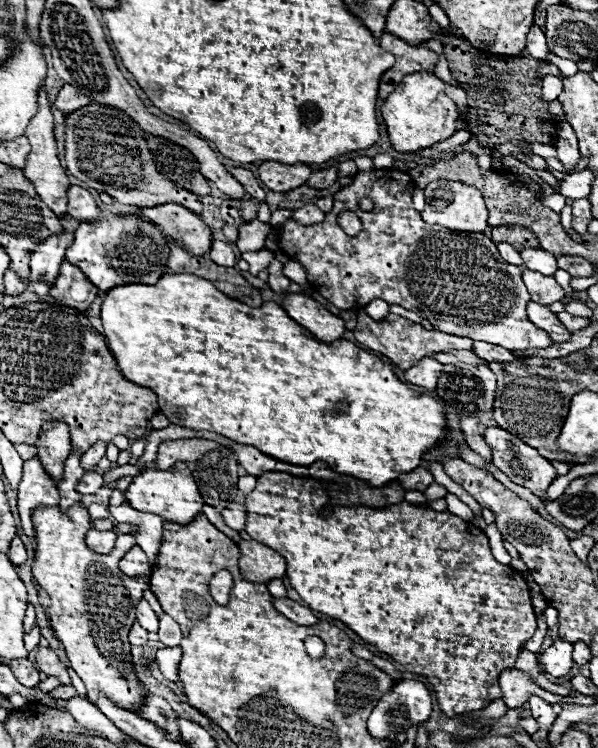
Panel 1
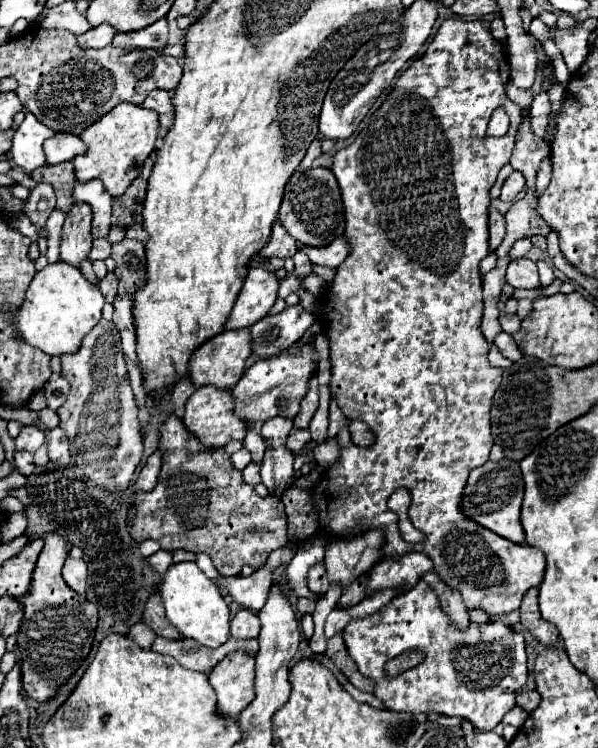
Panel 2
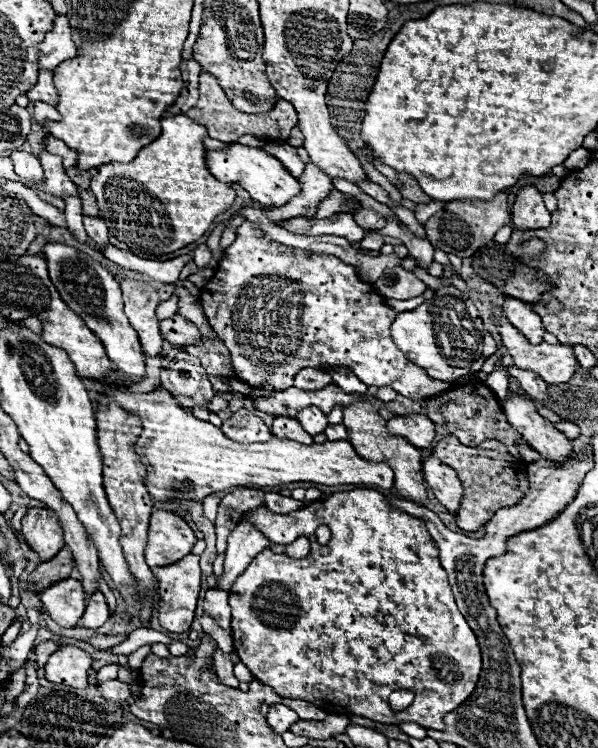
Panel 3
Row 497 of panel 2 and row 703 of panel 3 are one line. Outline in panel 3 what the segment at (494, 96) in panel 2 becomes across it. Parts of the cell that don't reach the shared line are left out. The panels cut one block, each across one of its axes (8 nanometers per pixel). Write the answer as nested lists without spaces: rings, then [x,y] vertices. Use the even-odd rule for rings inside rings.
[[[348,490],[348,492],[334,492],[324,500],[316,500],[308,504],[306,508],[300,508],[290,514],[276,514],[268,510],[266,506],[258,506],[246,512],[246,518],[252,526],[256,526],[268,540],[270,546],[264,548],[250,564],[248,568],[238,576],[238,580],[230,588],[230,606],[232,606],[232,636],[234,636],[234,648],[240,656],[240,660],[248,666],[248,670],[254,674],[256,680],[262,684],[274,688],[282,698],[296,698],[296,700],[306,700],[316,704],[318,708],[324,708],[326,712],[334,714],[358,714],[364,718],[370,718],[374,722],[382,724],[400,724],[400,722],[416,722],[422,728],[432,728],[432,730],[444,730],[444,716],[450,710],[456,710],[476,688],[480,670],[482,670],[482,658],[480,658],[480,646],[478,640],[472,632],[472,628],[466,624],[464,616],[458,612],[452,588],[448,584],[446,572],[440,566],[438,560],[438,548],[434,540],[430,538],[426,524],[420,518],[414,518],[402,510],[396,510],[394,506],[388,504],[388,500],[376,492],[376,490]],[[318,526],[328,526],[332,530],[332,538],[326,546],[320,546],[316,542],[316,528]],[[308,536],[312,550],[306,558],[294,560],[286,556],[284,552],[278,552],[276,548],[284,548],[292,544],[296,538]],[[396,690],[412,690],[414,692],[414,702],[400,712],[394,712],[390,708],[388,696]]]

